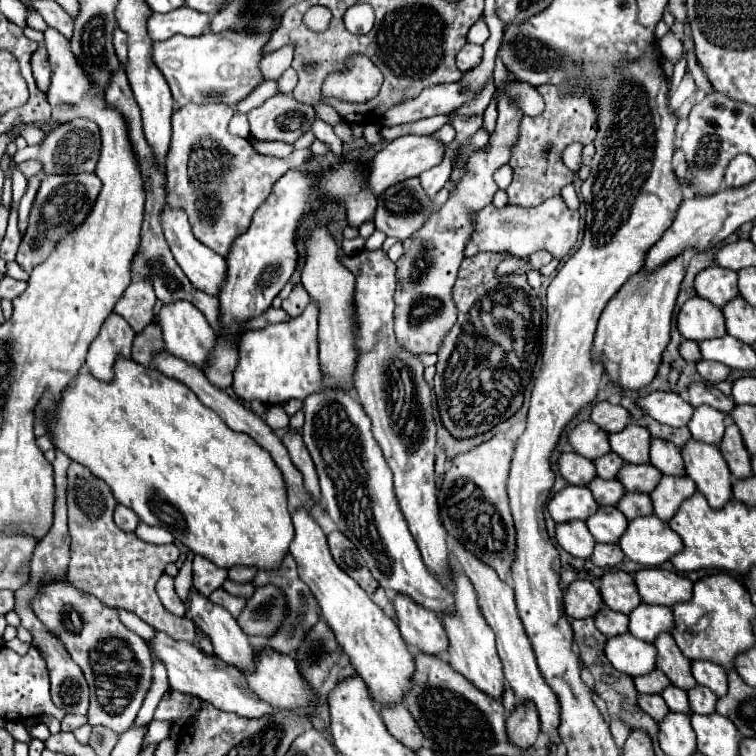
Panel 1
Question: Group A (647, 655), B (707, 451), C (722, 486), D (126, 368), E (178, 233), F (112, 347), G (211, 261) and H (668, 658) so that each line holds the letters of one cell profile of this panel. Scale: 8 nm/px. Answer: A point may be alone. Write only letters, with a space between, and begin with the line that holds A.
A
B C
D
E G
F
H

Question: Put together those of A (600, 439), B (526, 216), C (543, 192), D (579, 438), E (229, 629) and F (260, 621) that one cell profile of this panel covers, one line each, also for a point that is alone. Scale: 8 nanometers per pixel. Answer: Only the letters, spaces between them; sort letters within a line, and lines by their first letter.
A D
B
C
E
F

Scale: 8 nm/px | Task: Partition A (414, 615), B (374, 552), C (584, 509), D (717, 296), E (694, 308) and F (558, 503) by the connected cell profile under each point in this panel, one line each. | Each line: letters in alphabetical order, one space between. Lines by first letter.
A
B
C F
D
E

